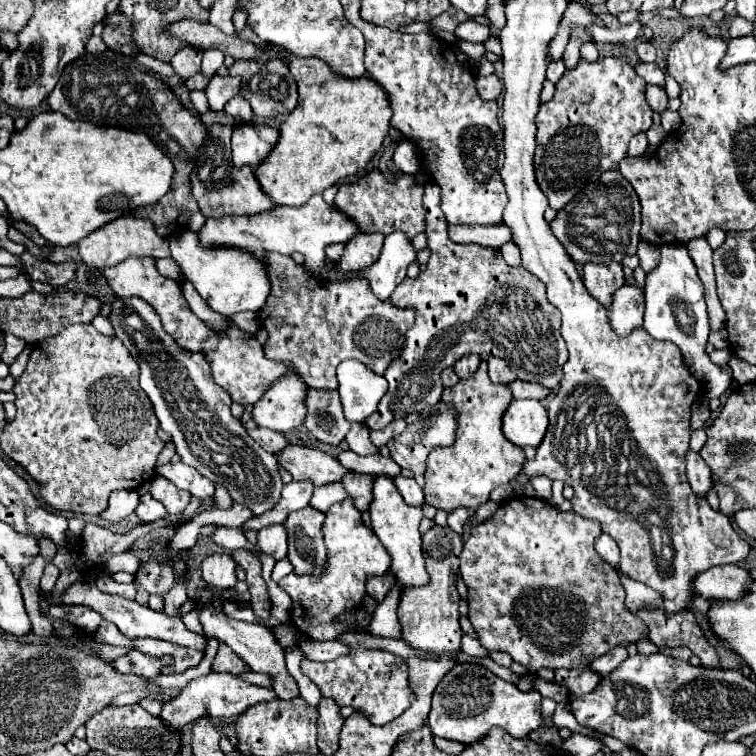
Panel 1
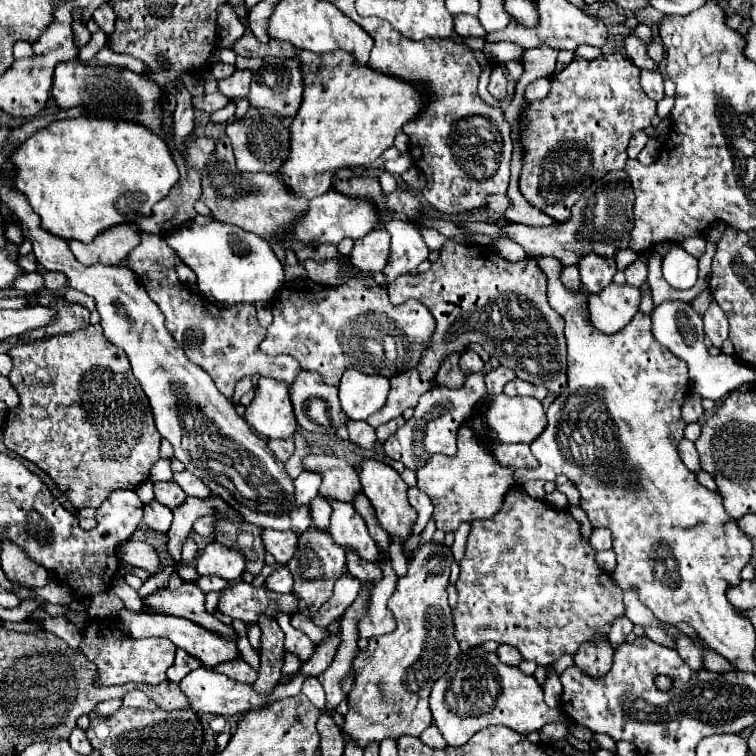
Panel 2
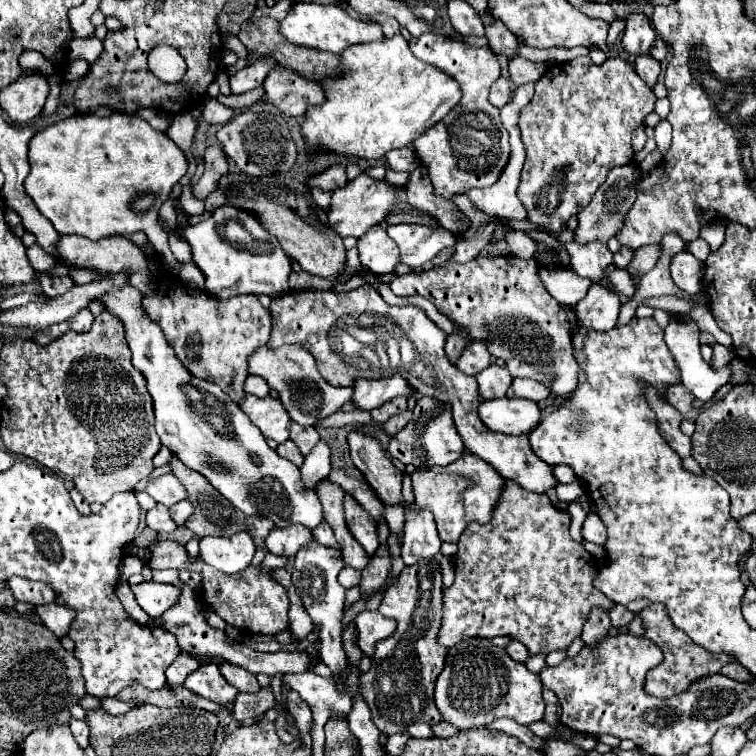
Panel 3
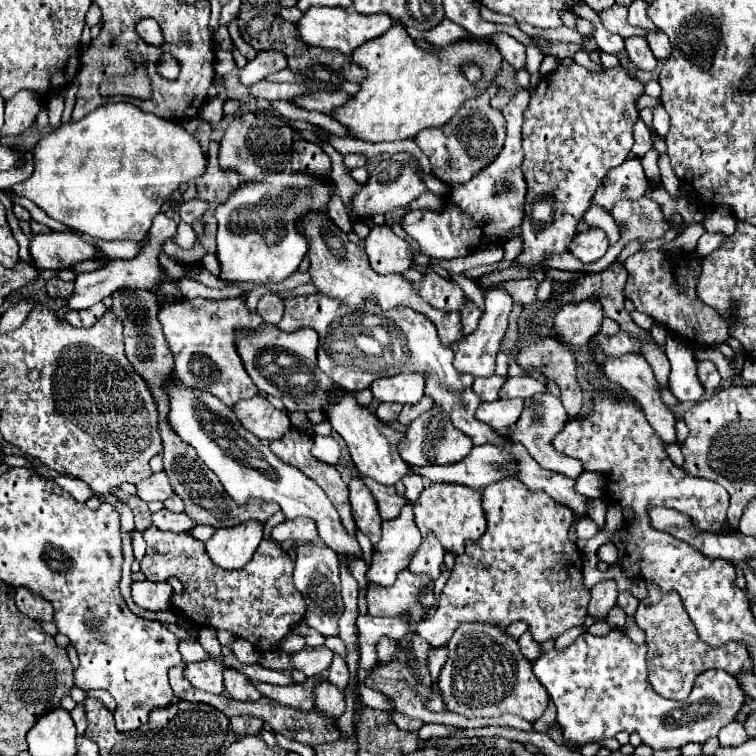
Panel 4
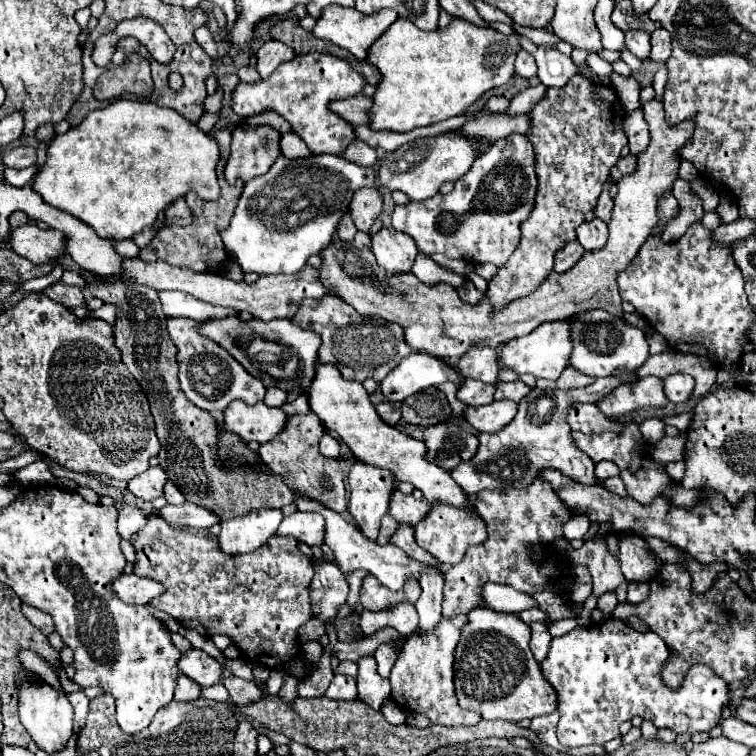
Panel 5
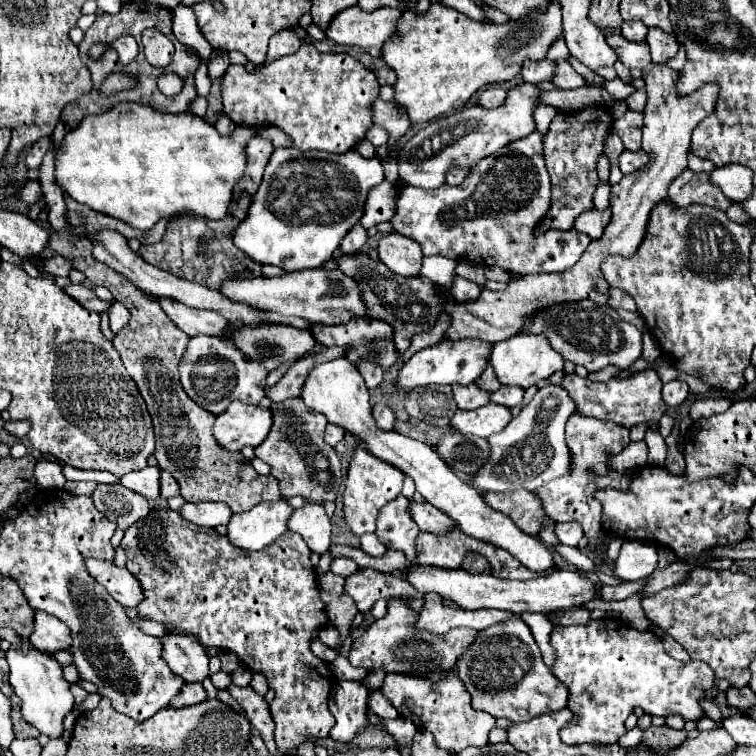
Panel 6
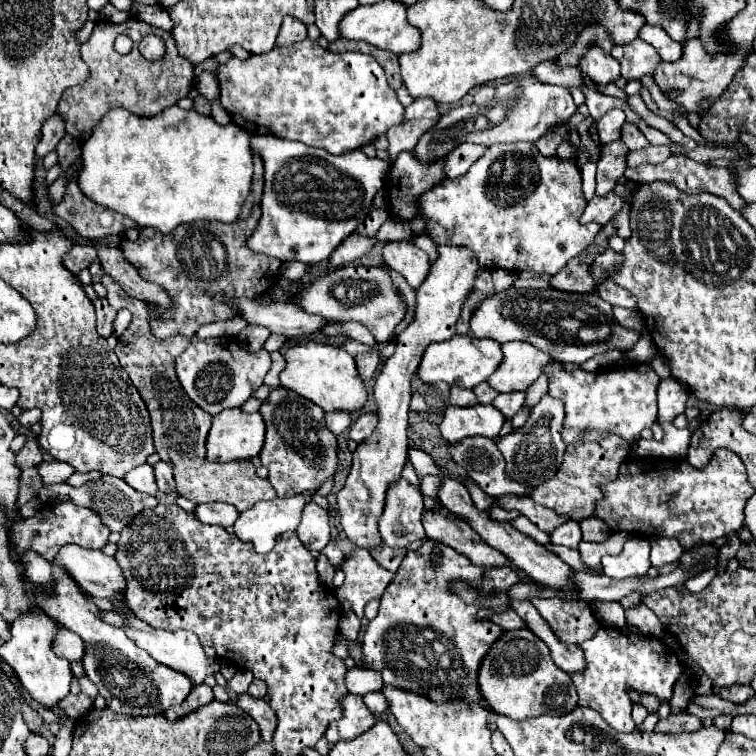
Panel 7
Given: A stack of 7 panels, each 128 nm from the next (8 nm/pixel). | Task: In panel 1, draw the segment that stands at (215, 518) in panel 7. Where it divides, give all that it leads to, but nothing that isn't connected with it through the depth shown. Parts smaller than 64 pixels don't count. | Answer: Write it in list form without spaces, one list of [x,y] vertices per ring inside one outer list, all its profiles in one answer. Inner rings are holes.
[[[142,492],[140,494],[140,504],[136,506],[136,514],[140,516],[142,522],[150,524],[150,522],[156,522],[156,520],[164,518],[166,516],[166,508],[158,500],[154,500],[148,492]]]

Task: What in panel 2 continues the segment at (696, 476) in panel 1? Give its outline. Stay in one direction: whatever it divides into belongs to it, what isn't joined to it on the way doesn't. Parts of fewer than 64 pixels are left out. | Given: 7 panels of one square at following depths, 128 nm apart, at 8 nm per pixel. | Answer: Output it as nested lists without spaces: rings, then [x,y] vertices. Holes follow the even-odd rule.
[[[684,438],[680,442],[680,446],[678,446],[678,452],[680,452],[680,458],[686,464],[686,468],[696,474],[700,470],[700,458],[698,458],[698,452],[694,448],[694,442],[690,442],[690,440]]]

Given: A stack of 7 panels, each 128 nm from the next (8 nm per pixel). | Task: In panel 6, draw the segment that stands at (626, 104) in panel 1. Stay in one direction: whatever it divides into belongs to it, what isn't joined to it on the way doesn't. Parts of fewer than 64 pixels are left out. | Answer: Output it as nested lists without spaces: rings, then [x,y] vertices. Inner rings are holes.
[[[594,104],[578,112],[562,112],[562,110],[558,112],[560,116],[552,120],[548,134],[544,136],[544,162],[552,182],[550,210],[548,210],[548,216],[540,222],[540,228],[536,228],[536,232],[546,232],[548,228],[570,230],[574,226],[576,216],[580,216],[582,212],[594,206],[592,196],[598,188],[596,162],[598,162],[598,156],[604,152],[606,136],[612,130],[610,106]],[[488,362],[488,368],[482,372],[480,380],[476,380],[476,386],[484,388],[484,390],[488,390],[488,392],[496,392],[496,390],[500,388],[500,382],[496,380],[496,374],[492,372],[492,366],[490,366],[490,362]]]

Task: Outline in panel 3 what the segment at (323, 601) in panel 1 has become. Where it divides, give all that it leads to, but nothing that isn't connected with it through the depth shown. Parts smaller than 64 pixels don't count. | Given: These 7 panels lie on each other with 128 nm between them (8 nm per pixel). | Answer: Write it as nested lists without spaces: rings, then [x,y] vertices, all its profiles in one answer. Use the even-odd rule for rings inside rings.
[[[350,496],[344,498],[344,518],[348,524],[348,532],[356,538],[356,542],[362,544],[368,556],[372,556],[378,548],[378,536],[376,536],[376,520],[364,508]]]

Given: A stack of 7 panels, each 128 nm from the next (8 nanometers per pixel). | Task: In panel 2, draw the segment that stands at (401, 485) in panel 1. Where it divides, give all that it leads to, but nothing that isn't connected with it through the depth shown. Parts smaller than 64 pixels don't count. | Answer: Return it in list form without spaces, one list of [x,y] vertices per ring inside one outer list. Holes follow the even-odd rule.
[[[418,486],[408,488],[408,502],[410,502],[410,506],[414,506],[416,512],[418,512],[418,520],[416,520],[416,524],[414,524],[412,534],[422,534],[424,526],[428,524],[432,512],[434,512],[434,506],[432,506],[430,498],[428,498],[424,492],[420,492]]]

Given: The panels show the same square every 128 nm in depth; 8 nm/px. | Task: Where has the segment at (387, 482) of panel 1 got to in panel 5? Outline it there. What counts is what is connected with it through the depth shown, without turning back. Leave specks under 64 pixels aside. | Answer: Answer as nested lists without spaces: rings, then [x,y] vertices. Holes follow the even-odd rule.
[[[322,364],[316,368],[316,378],[308,392],[308,402],[312,412],[320,418],[320,422],[328,430],[340,434],[340,438],[348,444],[356,460],[376,468],[390,470],[396,482],[410,482],[424,494],[428,502],[442,502],[456,508],[472,508],[472,502],[468,500],[464,490],[460,490],[460,486],[452,480],[450,472],[424,460],[424,442],[414,440],[404,432],[396,430],[394,426],[384,424],[384,420],[380,420],[376,408],[372,406],[364,386],[360,382],[344,380],[334,364]]]

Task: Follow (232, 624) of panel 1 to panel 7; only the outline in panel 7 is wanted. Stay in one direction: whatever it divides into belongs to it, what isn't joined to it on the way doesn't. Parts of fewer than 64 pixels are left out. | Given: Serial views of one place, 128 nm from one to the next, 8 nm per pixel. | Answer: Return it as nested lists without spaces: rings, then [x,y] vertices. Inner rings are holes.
[[[68,544],[58,552],[56,564],[64,566],[88,596],[108,600],[124,596],[124,574],[120,572],[116,560],[106,556],[102,550],[78,548],[76,544]]]

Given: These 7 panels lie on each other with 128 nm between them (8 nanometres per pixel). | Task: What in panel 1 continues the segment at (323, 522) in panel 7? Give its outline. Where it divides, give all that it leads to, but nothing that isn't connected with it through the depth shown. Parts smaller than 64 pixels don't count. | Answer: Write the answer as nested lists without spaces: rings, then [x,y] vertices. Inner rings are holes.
[[[274,524],[274,526],[268,526],[268,528],[260,530],[256,544],[262,552],[270,554],[274,560],[286,558],[286,552],[288,552],[286,528],[282,524]]]

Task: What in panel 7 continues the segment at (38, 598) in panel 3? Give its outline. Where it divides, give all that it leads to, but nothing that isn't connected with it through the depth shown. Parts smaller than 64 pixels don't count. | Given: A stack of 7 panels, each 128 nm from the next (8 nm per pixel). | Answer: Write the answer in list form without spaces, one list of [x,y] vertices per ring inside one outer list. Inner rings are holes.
[[[58,626],[58,632],[52,640],[52,652],[60,658],[66,658],[66,660],[82,660],[82,654],[84,654],[84,642],[80,636],[76,636],[72,630],[64,628],[64,626]]]

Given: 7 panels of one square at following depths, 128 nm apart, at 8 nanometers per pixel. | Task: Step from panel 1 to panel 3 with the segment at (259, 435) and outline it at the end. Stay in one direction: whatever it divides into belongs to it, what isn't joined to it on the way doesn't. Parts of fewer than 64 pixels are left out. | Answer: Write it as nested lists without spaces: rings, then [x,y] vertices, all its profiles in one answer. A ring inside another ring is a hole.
[[[286,440],[286,442],[282,442],[282,444],[278,444],[278,448],[276,448],[276,452],[282,456],[282,458],[288,458],[290,462],[294,462],[298,468],[300,468],[300,464],[304,462],[304,458],[302,458],[302,454],[300,454],[300,450],[298,450],[298,446],[292,442],[292,440]]]

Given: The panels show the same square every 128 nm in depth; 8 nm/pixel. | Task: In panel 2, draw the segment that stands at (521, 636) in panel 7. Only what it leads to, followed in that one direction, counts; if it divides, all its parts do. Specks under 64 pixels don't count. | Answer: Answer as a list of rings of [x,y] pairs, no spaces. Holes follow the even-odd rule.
[[[468,648],[452,660],[446,674],[432,686],[430,710],[434,726],[440,728],[450,746],[466,744],[478,730],[492,724],[508,726],[518,734],[536,732],[550,722],[572,724],[566,716],[560,716],[558,710],[546,706],[542,686],[534,676],[502,664],[496,654],[488,654],[482,648]]]

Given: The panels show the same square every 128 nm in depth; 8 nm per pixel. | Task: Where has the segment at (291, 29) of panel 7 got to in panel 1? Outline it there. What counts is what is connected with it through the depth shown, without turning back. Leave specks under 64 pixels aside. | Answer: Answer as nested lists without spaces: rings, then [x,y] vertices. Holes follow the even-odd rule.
[[[216,74],[216,76],[210,78],[210,82],[208,82],[204,92],[206,92],[206,98],[208,98],[210,110],[220,112],[220,110],[224,110],[226,102],[240,92],[240,78],[238,80],[232,78],[232,76],[222,78],[222,76]]]

